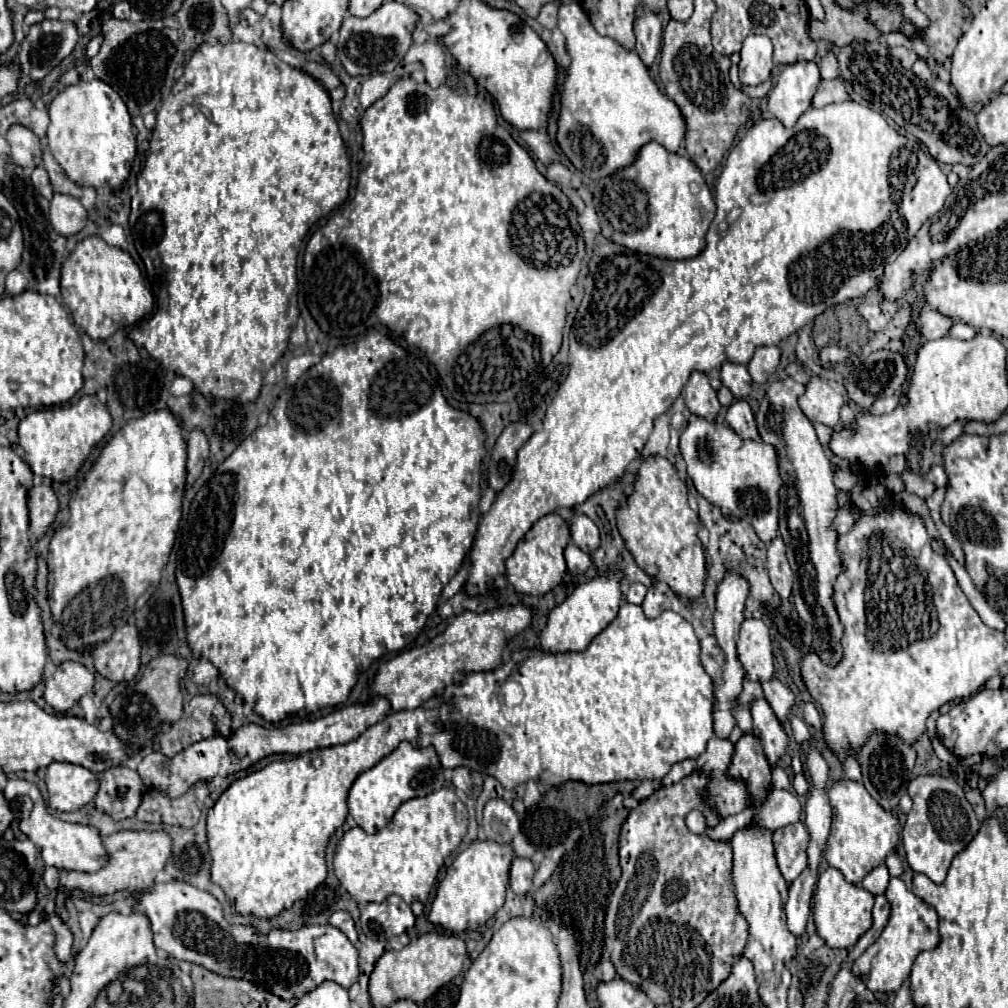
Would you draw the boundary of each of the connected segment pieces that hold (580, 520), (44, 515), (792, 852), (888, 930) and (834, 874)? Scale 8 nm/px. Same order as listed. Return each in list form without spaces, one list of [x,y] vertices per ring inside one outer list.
[[[575,514],[569,520],[569,526],[571,526],[571,540],[577,548],[581,548],[587,554],[593,554],[599,548],[601,544],[599,528],[585,514]]]
[[[33,486],[29,492],[29,530],[33,540],[43,538],[43,534],[55,522],[59,510],[59,500],[51,486]]]
[[[795,822],[773,832],[775,860],[787,884],[791,884],[807,866],[807,838],[809,836],[803,822]]]
[[[891,878],[887,892],[887,900],[891,902],[891,918],[881,932],[881,936],[871,944],[855,962],[853,962],[853,976],[857,976],[867,990],[889,994],[897,992],[903,982],[909,980],[909,970],[915,962],[915,958],[923,950],[933,950],[939,946],[939,930],[937,930],[937,914],[933,908],[929,908],[923,900],[919,900],[901,878]]]
[[[827,868],[827,870],[821,872],[819,882],[817,882],[817,890],[815,890],[813,914],[815,914],[817,934],[825,940],[827,946],[831,946],[831,948],[851,948],[851,946],[855,946],[855,942],[873,924],[871,908],[873,908],[873,894],[863,890],[863,886],[849,884],[843,878],[843,874],[835,868]]]

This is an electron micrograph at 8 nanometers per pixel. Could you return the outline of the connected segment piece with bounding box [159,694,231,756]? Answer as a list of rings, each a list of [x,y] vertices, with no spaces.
[[[197,694],[185,704],[181,720],[159,734],[159,750],[175,756],[189,744],[215,734],[231,734],[231,714],[215,694]]]

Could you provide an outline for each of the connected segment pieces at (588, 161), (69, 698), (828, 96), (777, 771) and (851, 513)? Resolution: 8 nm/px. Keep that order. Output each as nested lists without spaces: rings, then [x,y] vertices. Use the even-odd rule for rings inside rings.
[[[577,2],[559,8],[559,30],[567,38],[571,66],[567,68],[561,94],[563,108],[557,142],[573,166],[587,178],[599,180],[615,174],[615,170],[623,166],[631,166],[635,154],[639,154],[639,146],[651,140],[679,154],[683,150],[683,138],[687,136],[683,114],[679,114],[675,102],[659,90],[641,58],[613,38],[601,36]],[[573,138],[579,138],[581,150],[573,148]]]
[[[63,662],[45,682],[45,702],[55,712],[67,712],[93,688],[93,672],[79,662]]]
[[[837,80],[837,82],[827,82],[827,86],[825,86],[825,96],[813,98],[813,108],[823,108],[823,106],[827,106],[827,104],[845,102],[845,100],[849,100],[849,94],[847,94],[843,82],[841,82],[841,80]]]
[[[781,766],[773,768],[773,786],[783,788],[783,790],[791,788],[791,782],[789,782],[789,778],[787,778],[787,774],[785,774],[785,770]]]
[[[845,504],[843,510],[839,510],[839,514],[835,516],[835,522],[833,522],[835,532],[837,532],[837,534],[845,534],[845,532],[853,526],[855,518],[857,518],[857,510],[851,508],[849,504]]]

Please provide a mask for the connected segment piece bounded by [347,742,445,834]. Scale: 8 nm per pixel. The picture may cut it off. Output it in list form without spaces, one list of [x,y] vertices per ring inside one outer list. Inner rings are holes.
[[[401,742],[397,750],[393,750],[379,764],[375,764],[371,770],[363,772],[355,780],[355,784],[349,790],[349,798],[347,798],[349,814],[353,816],[359,828],[363,828],[367,834],[375,834],[391,822],[395,810],[405,800],[415,798],[415,796],[425,796],[437,790],[439,786],[443,786],[445,782],[443,772],[445,770],[441,768],[433,748],[415,750],[409,742]]]

